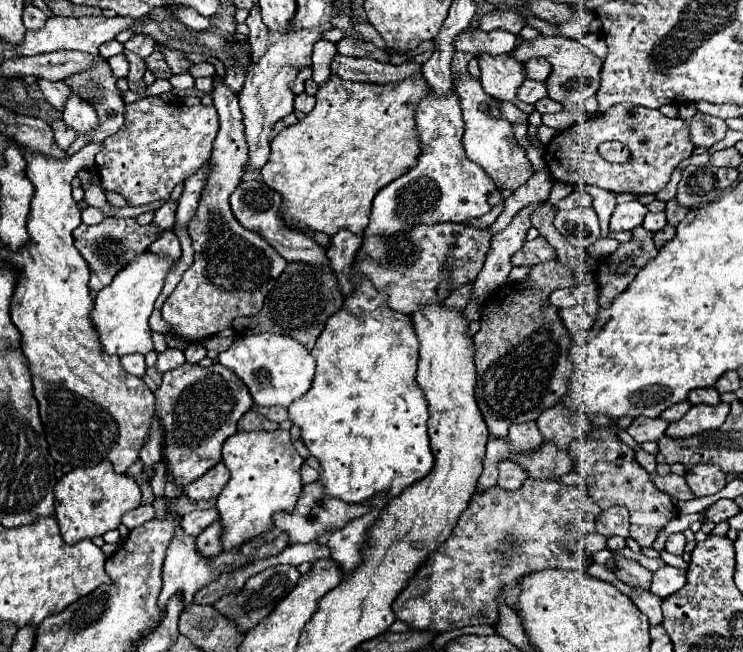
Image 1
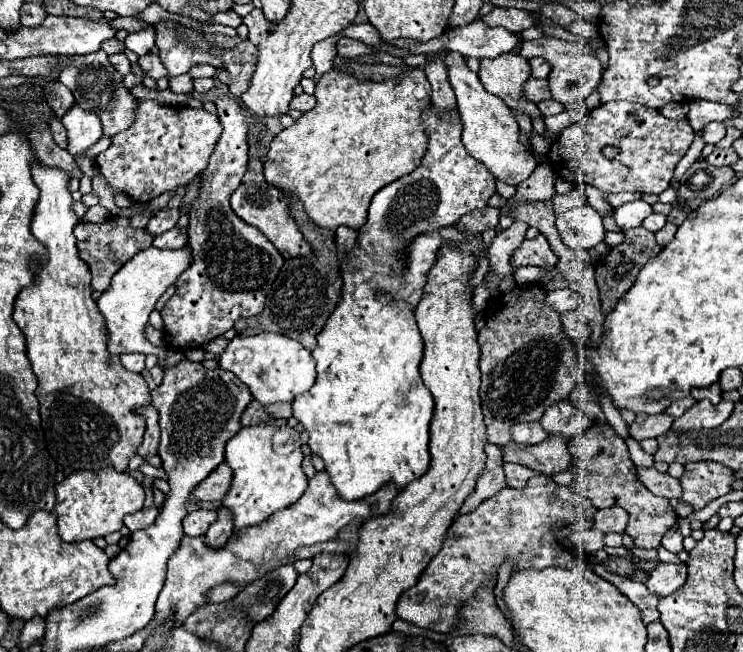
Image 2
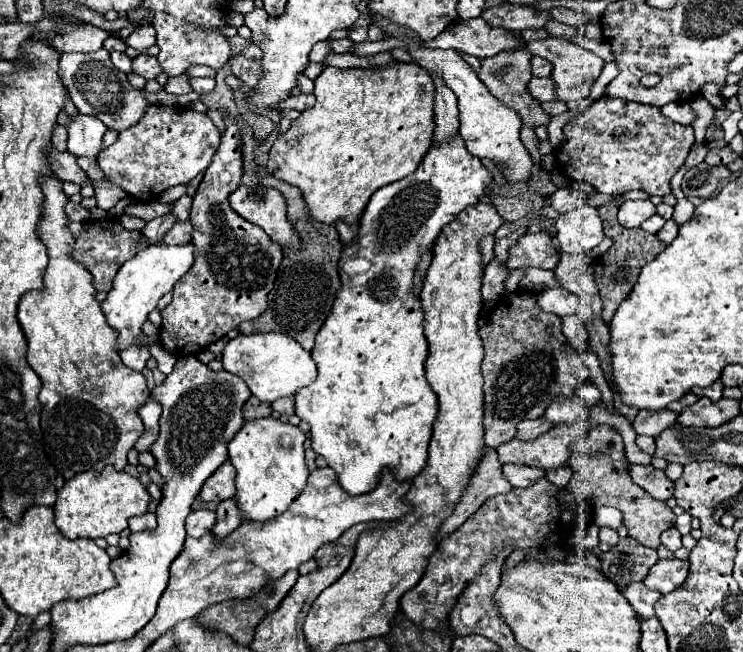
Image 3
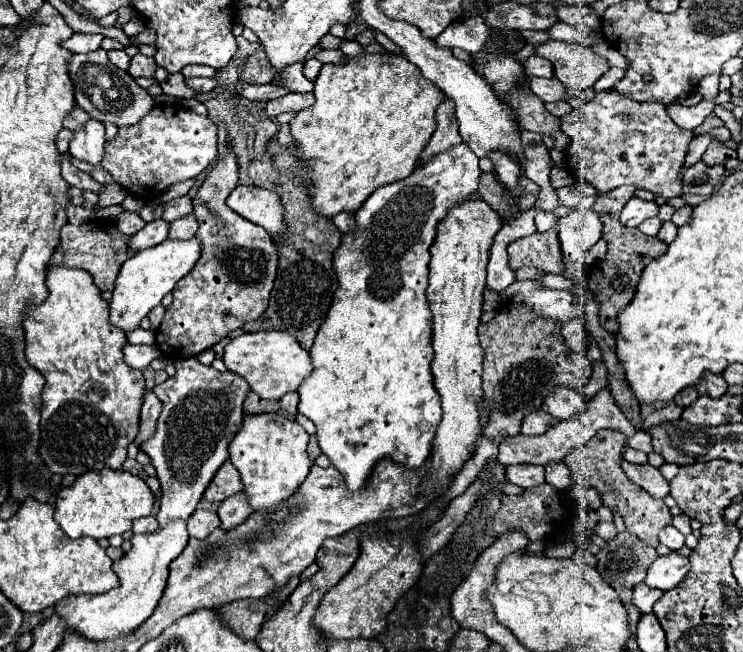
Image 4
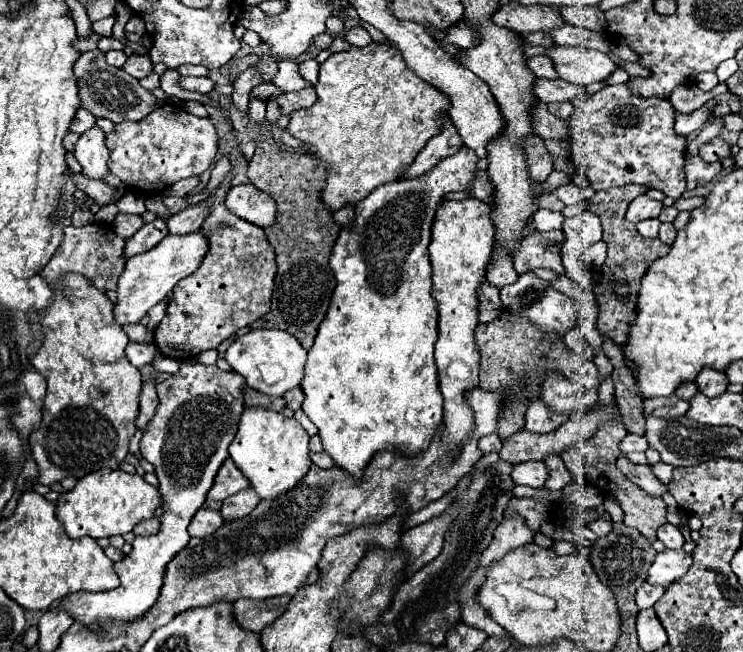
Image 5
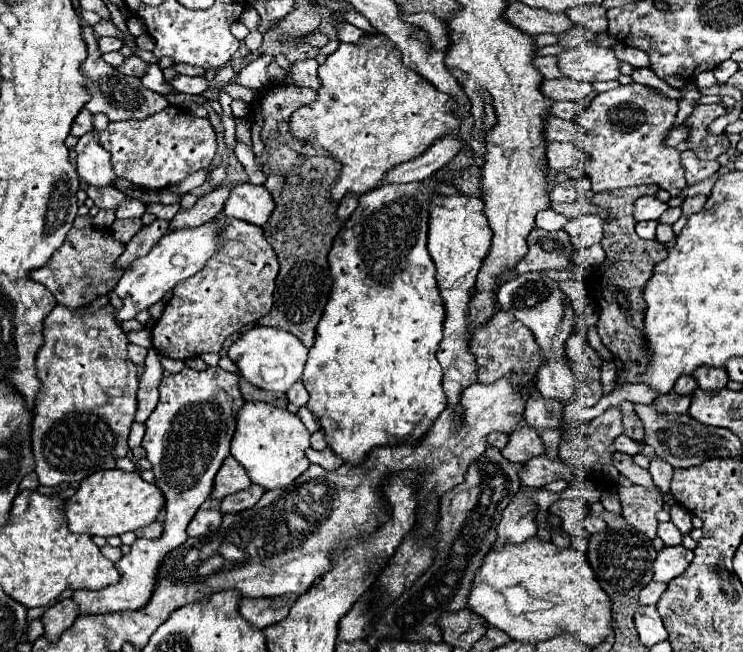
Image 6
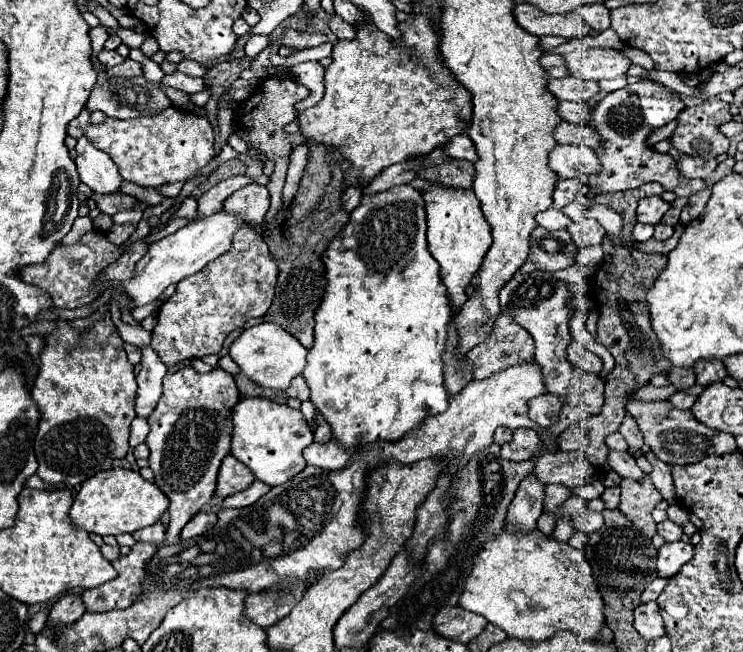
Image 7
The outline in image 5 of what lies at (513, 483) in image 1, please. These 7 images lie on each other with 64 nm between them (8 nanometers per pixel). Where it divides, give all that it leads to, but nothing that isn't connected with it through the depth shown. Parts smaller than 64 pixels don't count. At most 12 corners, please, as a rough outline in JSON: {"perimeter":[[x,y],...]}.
{"perimeter":[[544,462],[514,466],[516,484],[542,488],[550,478]]}

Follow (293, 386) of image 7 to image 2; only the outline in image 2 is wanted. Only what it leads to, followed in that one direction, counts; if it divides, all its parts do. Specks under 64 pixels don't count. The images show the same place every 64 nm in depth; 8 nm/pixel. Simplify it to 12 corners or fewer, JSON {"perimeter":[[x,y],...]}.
{"perimeter":[[290,402],[270,404],[266,410],[272,418],[290,418]]}

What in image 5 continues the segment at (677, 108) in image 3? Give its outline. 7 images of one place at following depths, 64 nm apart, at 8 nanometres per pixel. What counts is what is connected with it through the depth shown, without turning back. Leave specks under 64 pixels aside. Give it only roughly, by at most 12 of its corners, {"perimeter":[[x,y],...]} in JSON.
{"perimeter":[[706,102],[692,114],[676,114],[674,130],[678,136],[690,136],[706,122]]}

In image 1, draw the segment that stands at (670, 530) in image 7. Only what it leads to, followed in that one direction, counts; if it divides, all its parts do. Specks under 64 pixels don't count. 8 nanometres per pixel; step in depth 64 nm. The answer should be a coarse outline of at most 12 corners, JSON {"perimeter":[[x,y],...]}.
{"perimeter":[[670,534],[666,550],[682,556],[684,534]]}

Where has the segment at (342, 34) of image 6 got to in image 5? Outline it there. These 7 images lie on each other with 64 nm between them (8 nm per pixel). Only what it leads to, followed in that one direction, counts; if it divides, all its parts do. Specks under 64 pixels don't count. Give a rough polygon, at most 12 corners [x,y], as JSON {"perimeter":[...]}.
{"perimeter":[[360,26],[346,32],[344,40],[352,46],[368,46],[370,34]]}

